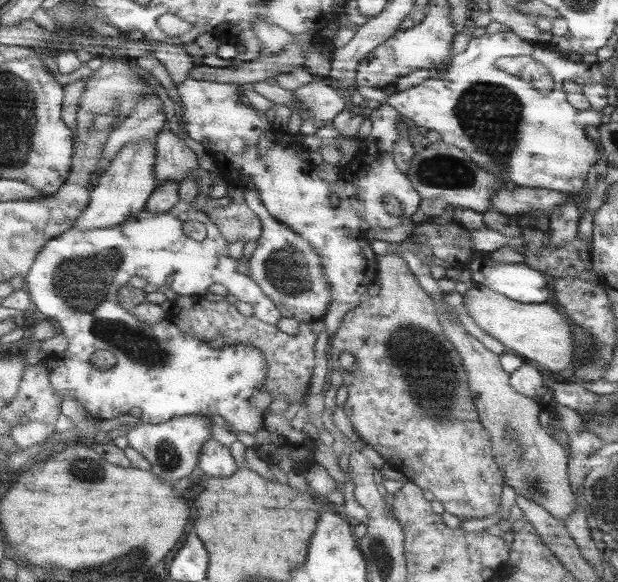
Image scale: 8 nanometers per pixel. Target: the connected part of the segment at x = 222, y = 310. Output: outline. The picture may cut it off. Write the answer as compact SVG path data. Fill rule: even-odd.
M177 294L177 298L171 304L171 312L169 312L171 320L175 324L179 324L179 328L183 328L183 332L199 336L201 340L215 340L219 334L223 336L227 346L235 346L235 344L251 344L255 348L259 348L263 352L263 356L267 356L267 366L269 366L269 374L267 374L267 392L273 392L273 400L279 394L285 394L289 398L291 404L297 404L303 400L303 404L307 404L307 398L311 398L311 378L313 378L313 370L315 370L315 342L317 336L311 330L311 324L301 322L301 332L297 336L289 336L285 332L281 332L277 326L269 326L261 320L257 320L255 316L243 316L239 312L239 308L235 304L225 302L209 302L205 298L205 294L191 294L191 296L181 296Z

